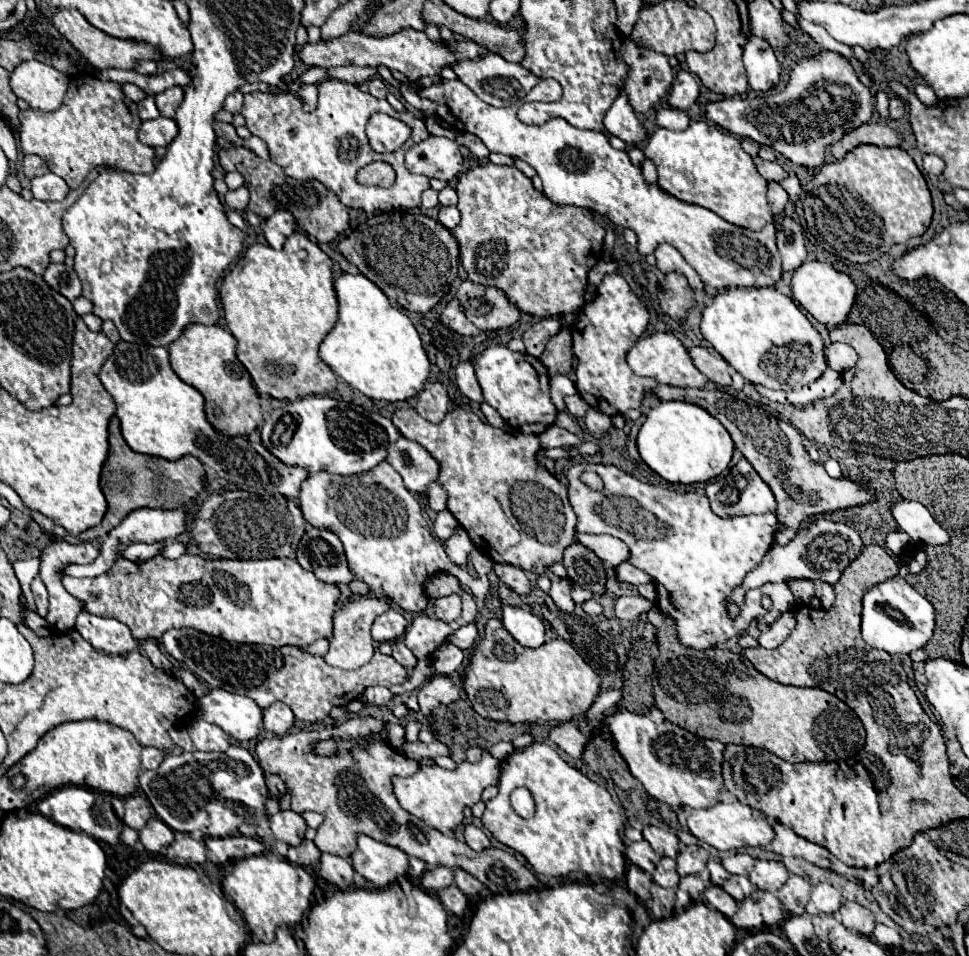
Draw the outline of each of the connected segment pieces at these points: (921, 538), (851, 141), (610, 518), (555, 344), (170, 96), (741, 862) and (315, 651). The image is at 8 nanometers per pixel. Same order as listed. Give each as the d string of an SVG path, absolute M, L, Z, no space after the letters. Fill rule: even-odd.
M895 500L889 504L889 510L903 532L907 532L919 544L947 544L949 534L935 522L931 512L915 500Z
M867 122L863 126L859 126L857 130L851 130L849 134L845 134L839 142L831 144L831 154L835 158L843 158L847 152L851 152L855 146L861 144L875 144L875 146L899 146L901 144L901 136L895 134L895 130L891 130L889 126L885 126L883 122Z
M575 464L567 472L567 480L569 504L577 516L577 532L611 534L629 546L629 562L653 578L659 592L657 606L677 622L679 640L685 646L695 650L711 648L731 636L739 636L749 626L749 620L773 624L781 612L793 608L795 600L787 584L765 584L745 592L745 600L735 618L727 614L727 598L733 588L743 584L745 574L761 562L773 544L775 530L779 528L775 514L719 518L711 512L705 494L677 494L643 484L619 468L603 464ZM589 470L601 476L601 490L591 490L581 482L581 474ZM761 596L771 596L771 610L761 606Z
M563 328L559 334L555 334L549 342L543 354L539 356L547 372L553 374L567 374L573 366L573 352L571 352L571 330Z
M173 86L173 88L169 88L169 90L165 90L165 92L155 96L157 110L165 118L173 118L175 116L175 110L181 104L181 100L183 100L183 88L181 86Z
M733 852L733 854L727 854L723 860L721 860L723 868L729 872L729 874L739 874L739 876L749 876L753 864L755 864L755 858L751 858L749 854L741 854L741 852Z
M321 638L321 640L317 640L315 644L309 644L307 648L301 648L301 650L303 650L303 652L309 652L309 654L313 654L313 656L325 656L325 654L327 654L327 648L329 648L329 640Z

